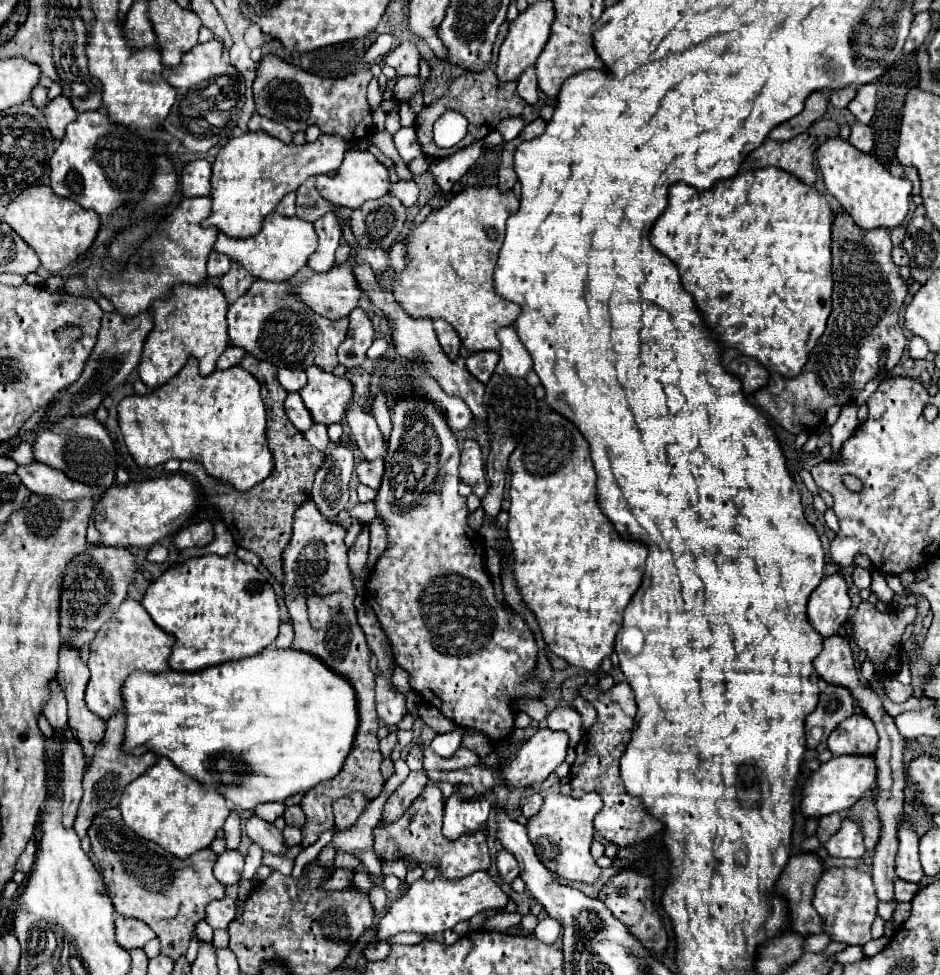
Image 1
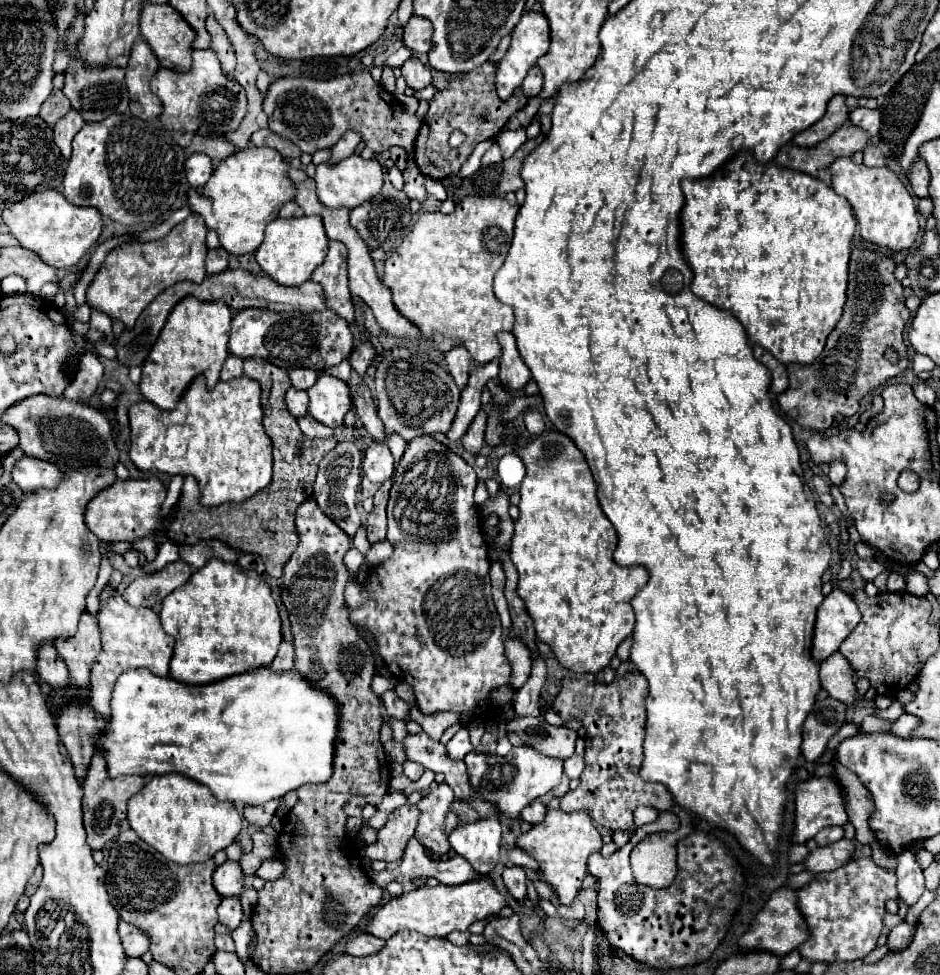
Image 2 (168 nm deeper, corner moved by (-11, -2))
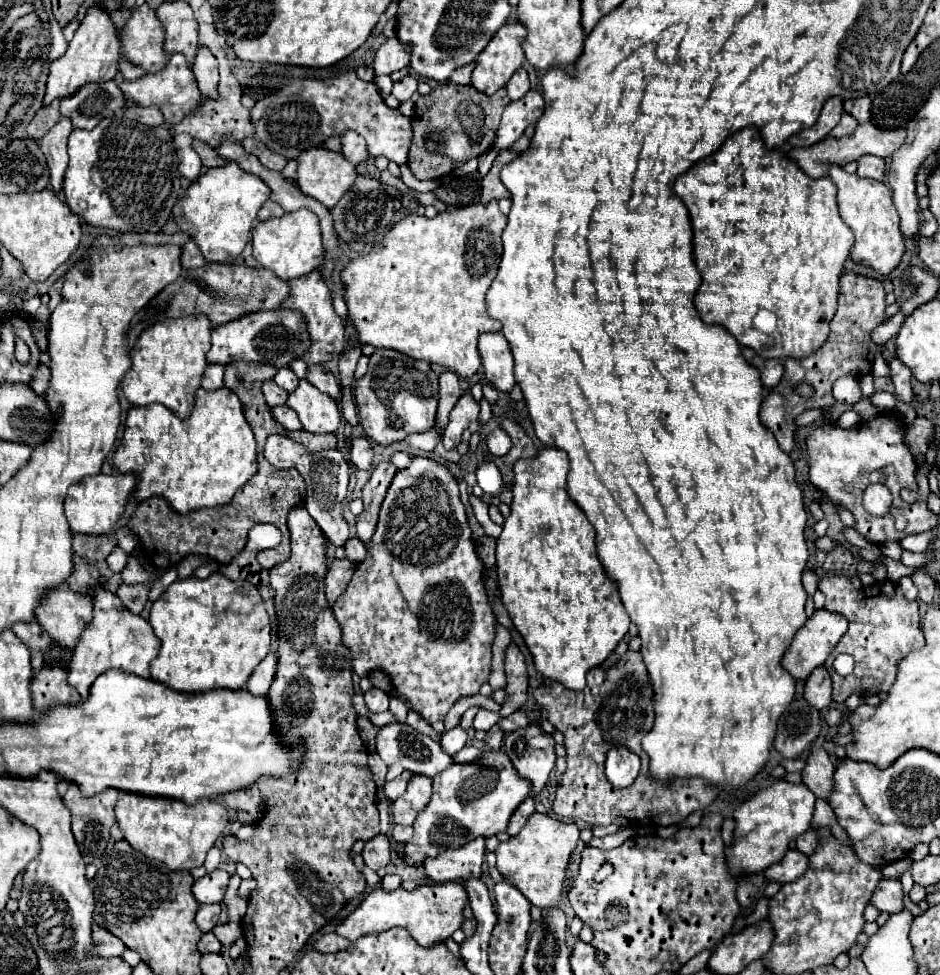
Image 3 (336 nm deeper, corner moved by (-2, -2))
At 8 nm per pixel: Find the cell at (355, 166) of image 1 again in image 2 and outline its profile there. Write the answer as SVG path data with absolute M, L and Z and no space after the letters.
M352 154L346 160L340 160L336 164L324 162L316 166L316 192L318 198L324 206L328 208L356 208L362 202L370 200L372 196L378 194L378 190L382 188L382 164L378 160L364 160L360 154Z

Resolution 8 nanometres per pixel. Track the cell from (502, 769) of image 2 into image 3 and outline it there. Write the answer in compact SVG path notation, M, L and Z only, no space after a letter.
M483 752L479 760L469 762L469 764L451 764L451 768L447 768L447 772L441 772L439 776L435 776L433 780L433 796L431 802L427 804L427 808L417 816L413 828L415 834L411 838L411 842L405 844L405 858L409 864L421 864L425 858L435 858L439 856L443 850L447 848L457 848L467 844L469 840L473 840L475 836L495 836L497 832L505 832L511 814L515 812L515 808L531 796L533 784L531 780L523 780L523 776L519 776L519 772L515 770L515 766L511 764L511 760L507 758L505 752Z

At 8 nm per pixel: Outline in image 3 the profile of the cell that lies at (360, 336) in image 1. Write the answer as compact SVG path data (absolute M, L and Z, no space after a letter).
M353 346L343 352L339 360L339 372L341 372L341 384L345 388L345 396L349 396L351 386L353 386L353 372L357 366L357 360L361 358L361 346Z

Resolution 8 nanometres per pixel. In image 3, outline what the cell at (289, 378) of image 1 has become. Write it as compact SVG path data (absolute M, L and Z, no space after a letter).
M281 368L281 370L275 374L273 380L277 382L277 386L281 386L281 388L287 390L287 392L293 392L293 390L297 388L297 384L299 384L299 378L295 376L295 372L293 372L291 368Z

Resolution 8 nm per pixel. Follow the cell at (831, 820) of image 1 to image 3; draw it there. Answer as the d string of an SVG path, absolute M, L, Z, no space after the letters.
M807 830L803 836L799 836L799 840L795 842L795 848L807 852L807 854L813 854L815 848L819 846L819 830Z

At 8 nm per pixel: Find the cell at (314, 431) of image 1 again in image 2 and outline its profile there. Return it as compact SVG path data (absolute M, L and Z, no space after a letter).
M310 414L298 418L298 424L300 424L300 430L302 430L308 438L330 438L330 436L334 434L332 428L328 428L328 426L316 422L316 420L312 420Z

